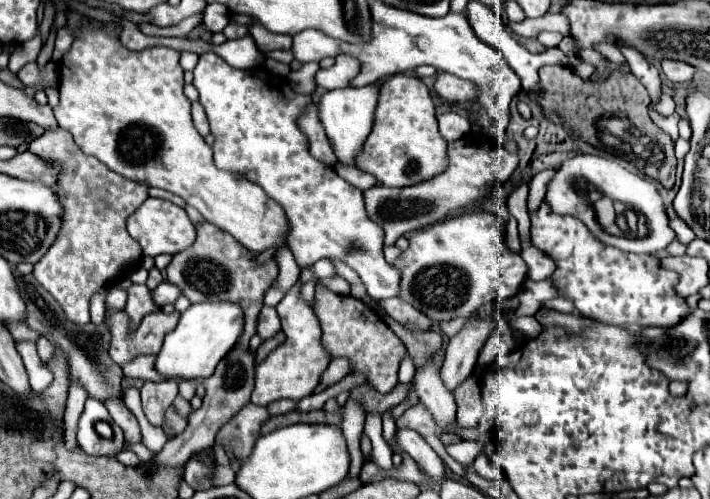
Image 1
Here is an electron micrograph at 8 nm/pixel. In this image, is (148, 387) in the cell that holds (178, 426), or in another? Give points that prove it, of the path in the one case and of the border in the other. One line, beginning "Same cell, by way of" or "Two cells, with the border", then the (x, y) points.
Two cells, with the border (163, 427), (166, 409), (169, 408), (170, 405), (173, 405)

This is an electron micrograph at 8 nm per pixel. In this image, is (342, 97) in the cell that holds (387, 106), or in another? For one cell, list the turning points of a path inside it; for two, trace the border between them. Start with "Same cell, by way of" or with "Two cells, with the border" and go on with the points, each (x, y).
Two cells, with the border (356, 167), (357, 156), (360, 156), (363, 144), (373, 127), (374, 109), (377, 107), (379, 88)

